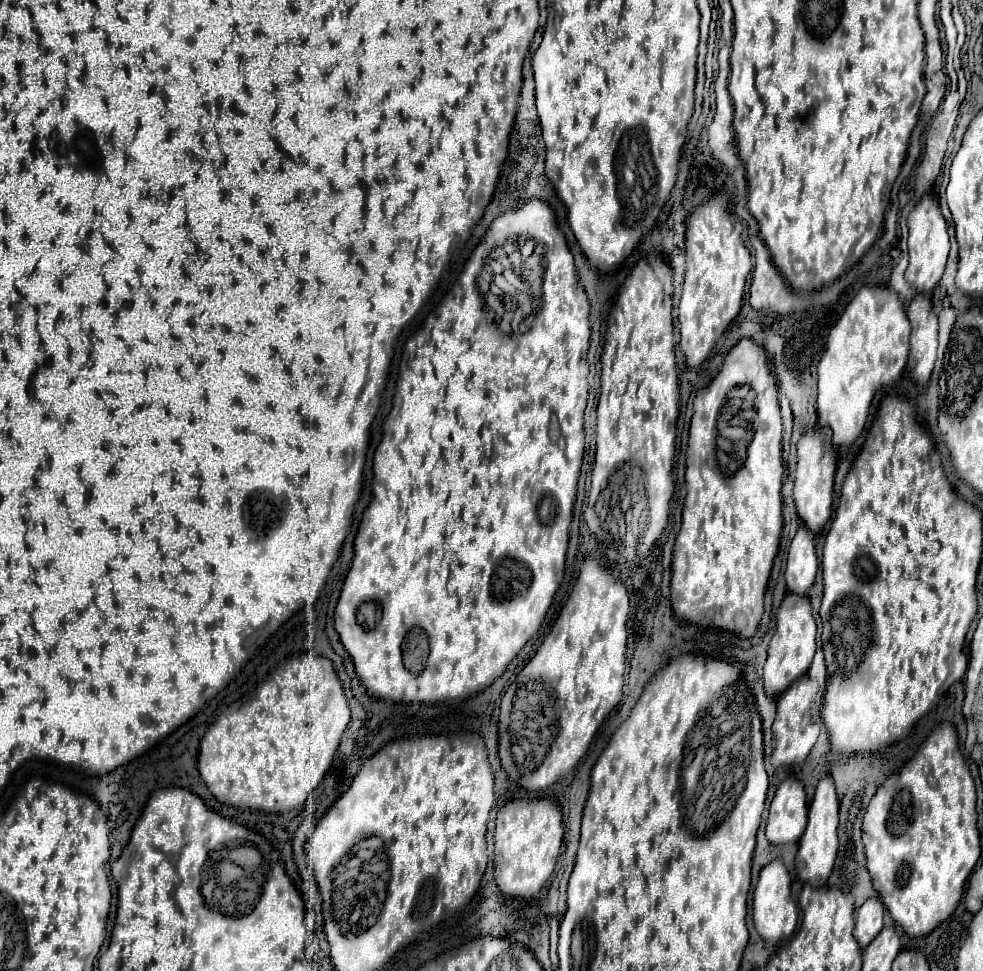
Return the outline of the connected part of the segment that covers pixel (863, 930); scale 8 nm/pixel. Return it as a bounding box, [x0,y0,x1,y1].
[855,898,885,948]

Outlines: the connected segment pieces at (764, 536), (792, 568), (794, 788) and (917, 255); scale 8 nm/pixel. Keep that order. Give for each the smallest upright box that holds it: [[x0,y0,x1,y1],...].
[[671,338,783,638],[785,526,817,596],[767,776,807,844],[905,194,949,292]]

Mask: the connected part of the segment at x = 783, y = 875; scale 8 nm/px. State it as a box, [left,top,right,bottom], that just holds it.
[753,858,799,944]

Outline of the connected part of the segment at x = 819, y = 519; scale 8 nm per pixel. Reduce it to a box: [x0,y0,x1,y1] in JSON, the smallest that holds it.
[795,428,835,534]

